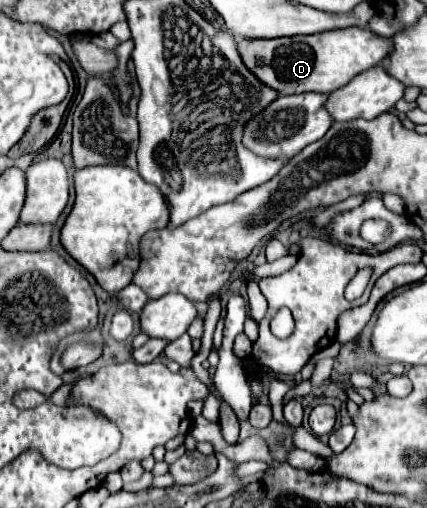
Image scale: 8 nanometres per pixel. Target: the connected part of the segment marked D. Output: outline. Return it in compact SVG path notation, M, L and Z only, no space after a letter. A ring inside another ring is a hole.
M349 27L281 39L239 39L237 49L245 67L249 67L249 71L253 71L261 83L273 87L279 95L299 95L309 91L331 93L345 87L361 71L379 65L389 55L391 43L369 29Z

